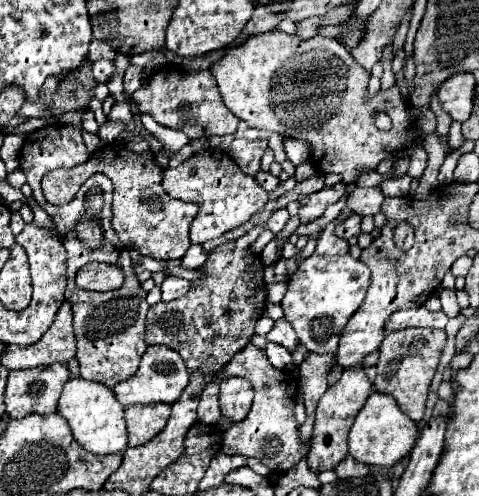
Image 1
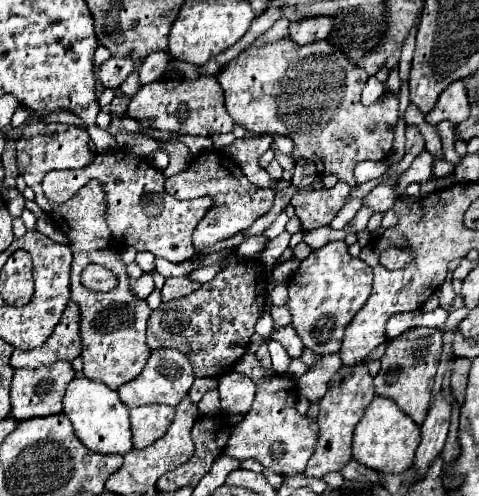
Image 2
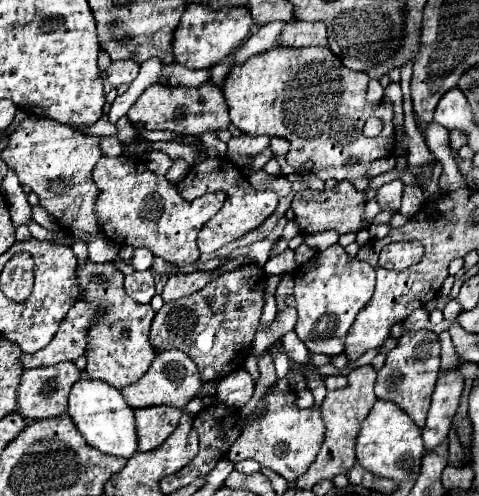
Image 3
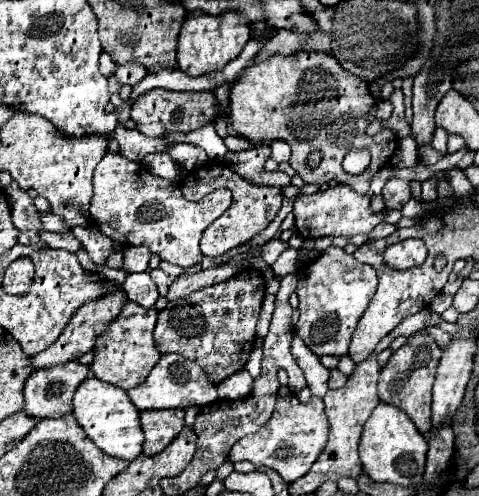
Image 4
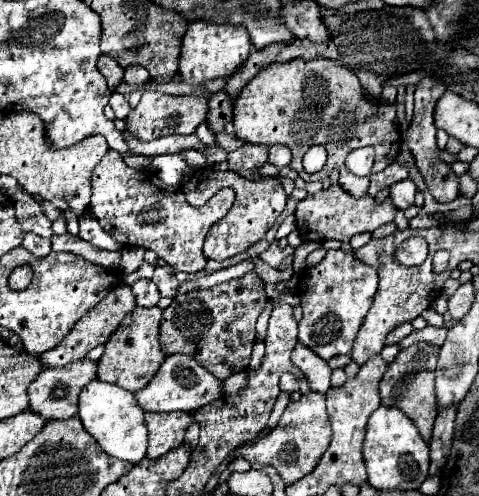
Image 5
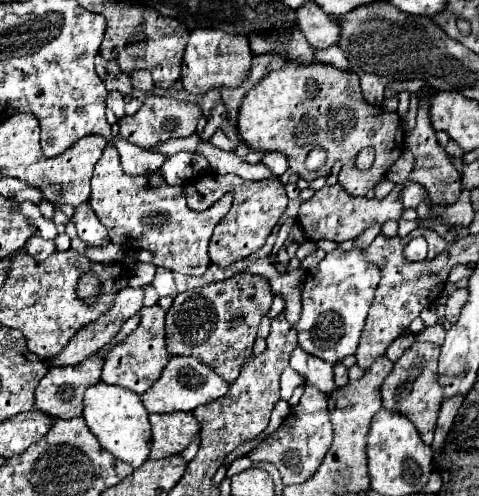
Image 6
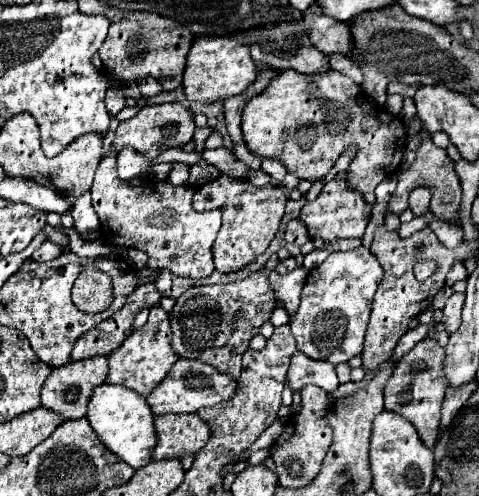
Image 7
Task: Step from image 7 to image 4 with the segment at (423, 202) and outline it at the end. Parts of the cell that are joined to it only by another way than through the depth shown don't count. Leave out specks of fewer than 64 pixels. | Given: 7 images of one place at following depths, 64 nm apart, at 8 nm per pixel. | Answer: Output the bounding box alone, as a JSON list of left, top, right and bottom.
[382,178,410,210]

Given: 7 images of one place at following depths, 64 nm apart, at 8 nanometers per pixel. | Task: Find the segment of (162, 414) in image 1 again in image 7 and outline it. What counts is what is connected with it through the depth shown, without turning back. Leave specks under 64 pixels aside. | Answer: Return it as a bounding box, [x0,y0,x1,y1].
[152,414,210,460]

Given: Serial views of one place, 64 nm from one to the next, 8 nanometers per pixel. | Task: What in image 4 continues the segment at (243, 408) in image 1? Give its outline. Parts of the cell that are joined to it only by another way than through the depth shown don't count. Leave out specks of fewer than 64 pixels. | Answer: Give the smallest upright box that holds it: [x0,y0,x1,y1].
[216,370,252,400]

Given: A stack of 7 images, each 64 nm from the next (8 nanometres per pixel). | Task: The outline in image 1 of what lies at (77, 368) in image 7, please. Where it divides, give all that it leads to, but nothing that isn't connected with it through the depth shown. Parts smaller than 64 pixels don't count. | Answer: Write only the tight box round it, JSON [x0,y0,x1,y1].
[4,364,70,418]

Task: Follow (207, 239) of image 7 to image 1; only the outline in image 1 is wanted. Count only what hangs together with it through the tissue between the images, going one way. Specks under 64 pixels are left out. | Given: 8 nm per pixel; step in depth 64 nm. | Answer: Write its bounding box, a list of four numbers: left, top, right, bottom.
[42,142,198,258]

